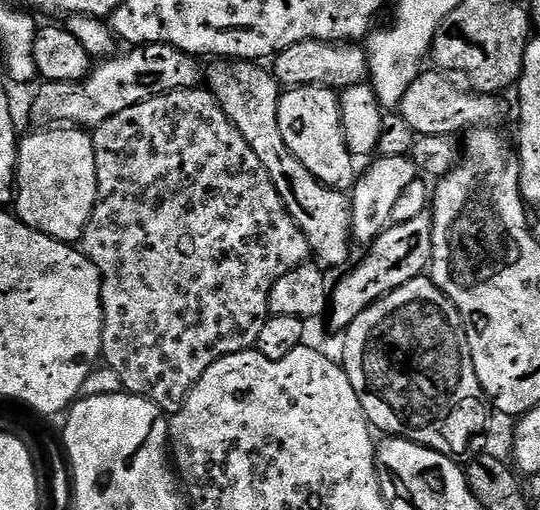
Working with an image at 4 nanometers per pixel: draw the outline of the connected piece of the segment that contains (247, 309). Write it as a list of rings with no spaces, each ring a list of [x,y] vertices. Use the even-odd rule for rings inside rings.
[[[207,88],[175,89],[169,93],[163,93],[157,97],[146,99],[134,107],[126,107],[126,111],[118,111],[118,115],[114,115],[114,119],[106,119],[106,123],[102,123],[98,126],[91,134],[91,139],[92,146],[94,147],[94,155],[96,156],[98,195],[96,196],[96,206],[90,215],[90,223],[84,232],[82,252],[91,259],[94,263],[94,267],[98,267],[100,281],[102,282],[102,307],[104,308],[102,361],[103,364],[106,363],[112,368],[113,375],[124,384],[121,386],[123,386],[127,392],[134,394],[136,397],[144,397],[150,403],[154,403],[159,409],[164,410],[165,414],[171,415],[177,413],[178,410],[184,406],[184,401],[190,395],[192,388],[195,387],[196,381],[202,379],[202,375],[206,375],[208,368],[214,363],[218,363],[218,359],[222,359],[226,355],[244,353],[247,349],[251,349],[255,346],[256,340],[258,339],[258,331],[262,331],[262,323],[270,315],[268,311],[268,296],[270,295],[270,291],[274,287],[274,283],[278,283],[278,279],[282,279],[282,275],[286,275],[286,271],[305,264],[305,262],[309,260],[310,250],[308,240],[306,239],[306,235],[302,235],[302,231],[296,226],[291,215],[288,214],[288,208],[282,203],[282,199],[278,195],[278,191],[274,187],[274,183],[270,179],[266,167],[262,167],[262,163],[258,160],[258,155],[254,155],[254,147],[250,147],[250,143],[246,143],[246,139],[242,139],[242,131],[238,131],[238,127],[234,127],[234,123],[230,123],[226,111],[216,102],[216,96]]]

